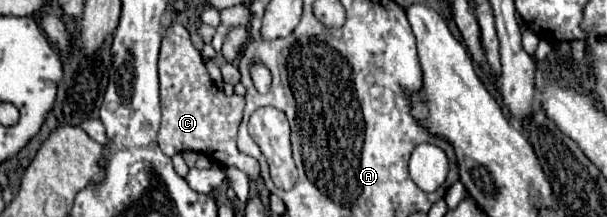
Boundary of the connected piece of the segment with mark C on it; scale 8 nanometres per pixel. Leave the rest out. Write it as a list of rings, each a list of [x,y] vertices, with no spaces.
[[[171,24],[161,40],[159,54],[159,86],[161,86],[161,112],[163,122],[157,136],[163,154],[173,156],[177,152],[199,152],[223,168],[235,166],[251,180],[259,176],[259,162],[237,150],[237,128],[243,118],[245,98],[225,96],[213,84],[207,74],[201,52],[191,44],[189,32],[181,24]]]

